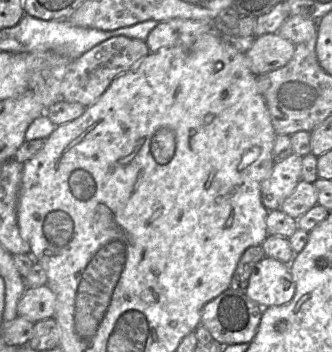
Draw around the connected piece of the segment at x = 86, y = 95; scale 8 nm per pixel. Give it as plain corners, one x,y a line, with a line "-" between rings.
126,36
112,37
95,46
80,58
71,61
64,70
62,80
62,99
78,102
88,107
95,103
119,75
135,67
150,53
144,40

